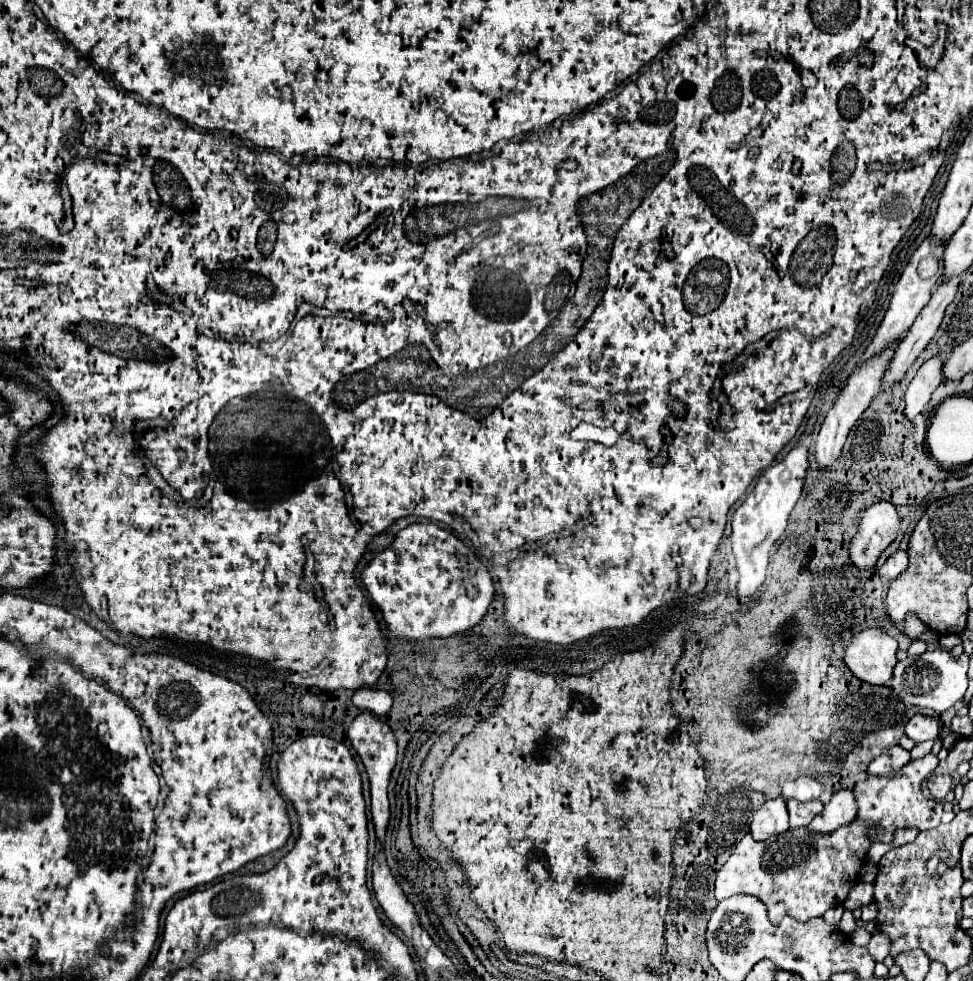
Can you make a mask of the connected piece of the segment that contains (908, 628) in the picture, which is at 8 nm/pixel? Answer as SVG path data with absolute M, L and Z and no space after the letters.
M907 614L905 624L904 624L904 633L909 636L912 640L918 639L920 634L927 630L927 626L918 620L914 614Z

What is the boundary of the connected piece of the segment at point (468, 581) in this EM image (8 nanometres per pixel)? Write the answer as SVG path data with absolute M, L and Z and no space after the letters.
M428 522L412 524L362 572L372 602L382 610L392 636L408 640L448 638L474 628L494 600L494 580L476 554L452 532Z

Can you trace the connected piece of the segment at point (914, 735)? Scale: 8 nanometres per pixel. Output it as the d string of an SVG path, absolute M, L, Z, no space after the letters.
M914 714L908 722L906 722L906 728L904 728L904 734L908 738L912 738L914 742L924 742L924 738L930 738L930 740L936 740L938 734L940 734L940 726L934 718L930 716L924 716L924 714Z

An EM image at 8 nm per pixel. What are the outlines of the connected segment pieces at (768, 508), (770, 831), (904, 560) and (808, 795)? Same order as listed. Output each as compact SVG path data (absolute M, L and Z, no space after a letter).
M796 444L782 462L768 466L762 476L758 478L754 490L748 494L748 498L736 508L732 514L732 550L736 556L736 564L740 570L738 580L738 592L740 596L752 596L764 582L768 556L774 546L774 542L780 538L780 534L786 528L788 516L794 508L794 504L800 498L804 476L808 470L808 446Z
M774 798L766 800L752 818L750 824L750 834L756 842L766 842L772 836L778 836L786 832L788 826L788 810L784 808L784 798Z
M898 550L898 552L894 552L894 554L886 560L886 564L878 570L878 574L880 574L882 578L894 580L894 578L898 578L906 568L908 568L908 554L906 554L904 550Z
M800 776L796 780L790 780L784 784L784 790L782 790L782 796L784 798L796 798L796 800L816 800L820 798L822 794L822 784L810 776Z

